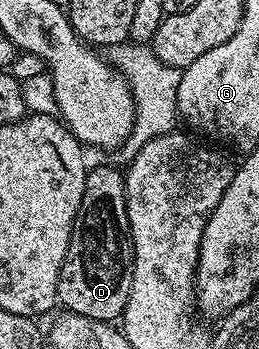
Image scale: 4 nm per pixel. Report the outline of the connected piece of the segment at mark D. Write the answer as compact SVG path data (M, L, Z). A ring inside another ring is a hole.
M92 166L87 173L85 193L81 197L79 212L71 230L71 240L65 261L61 265L61 273L57 281L58 302L64 303L66 310L72 315L84 315L90 319L115 321L122 316L129 289L133 285L133 257L135 246L131 240L129 217L125 209L124 172L115 167Z

